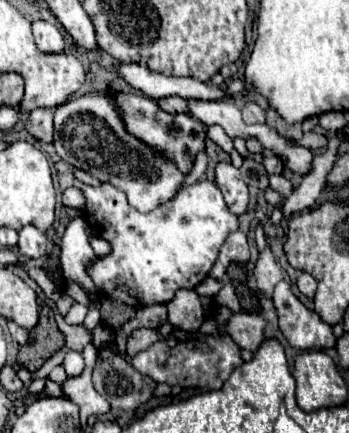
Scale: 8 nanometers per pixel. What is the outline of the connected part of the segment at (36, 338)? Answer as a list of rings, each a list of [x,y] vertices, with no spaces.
[[[42,306],[40,322],[30,330],[30,342],[20,348],[18,362],[30,372],[36,372],[44,364],[44,360],[58,352],[62,346],[64,334],[58,330],[52,310],[48,306]]]

